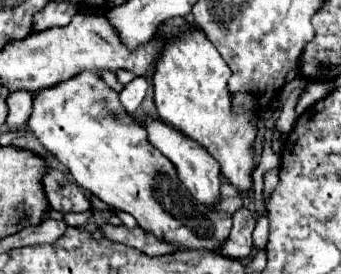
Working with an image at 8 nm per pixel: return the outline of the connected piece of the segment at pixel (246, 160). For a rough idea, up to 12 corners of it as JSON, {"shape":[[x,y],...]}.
{"shape":[[185,18],[155,64],[159,118],[205,146],[243,196],[257,114],[231,70]]}

